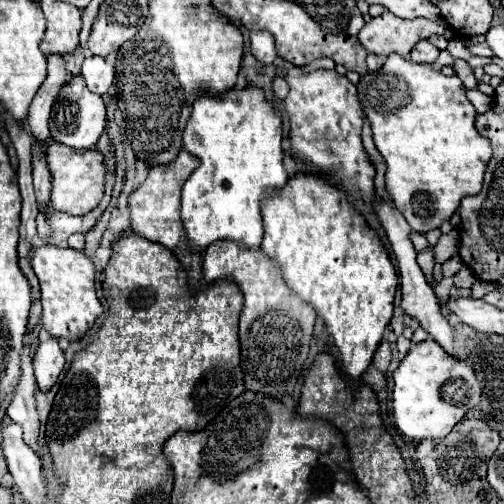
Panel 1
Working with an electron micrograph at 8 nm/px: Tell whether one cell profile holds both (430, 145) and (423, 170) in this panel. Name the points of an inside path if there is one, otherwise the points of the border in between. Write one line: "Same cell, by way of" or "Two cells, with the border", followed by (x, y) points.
Same cell, by way of (420, 147)

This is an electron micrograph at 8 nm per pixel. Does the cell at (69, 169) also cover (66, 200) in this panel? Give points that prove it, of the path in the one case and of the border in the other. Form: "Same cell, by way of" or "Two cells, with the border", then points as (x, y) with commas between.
Same cell, by way of (72, 186)

